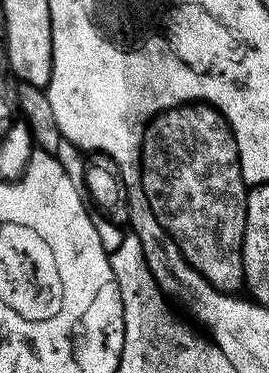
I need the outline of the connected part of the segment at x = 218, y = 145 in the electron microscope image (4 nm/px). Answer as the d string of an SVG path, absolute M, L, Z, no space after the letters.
M200 102L168 108L167 111L160 112L160 114L154 116L153 119L145 125L145 134L141 138L141 185L143 186L143 194L147 198L147 202L155 214L155 218L161 223L166 234L173 239L175 246L179 246L179 250L187 263L189 263L196 272L203 274L203 278L207 278L207 282L211 282L211 286L215 286L220 292L228 292L230 294L236 293L238 291L237 287L239 289L242 287L245 278L243 262L241 261L241 247L245 241L247 185L245 179L241 176L241 166L237 162L237 143L233 137L233 130L229 127L224 116L222 116L216 108Z

